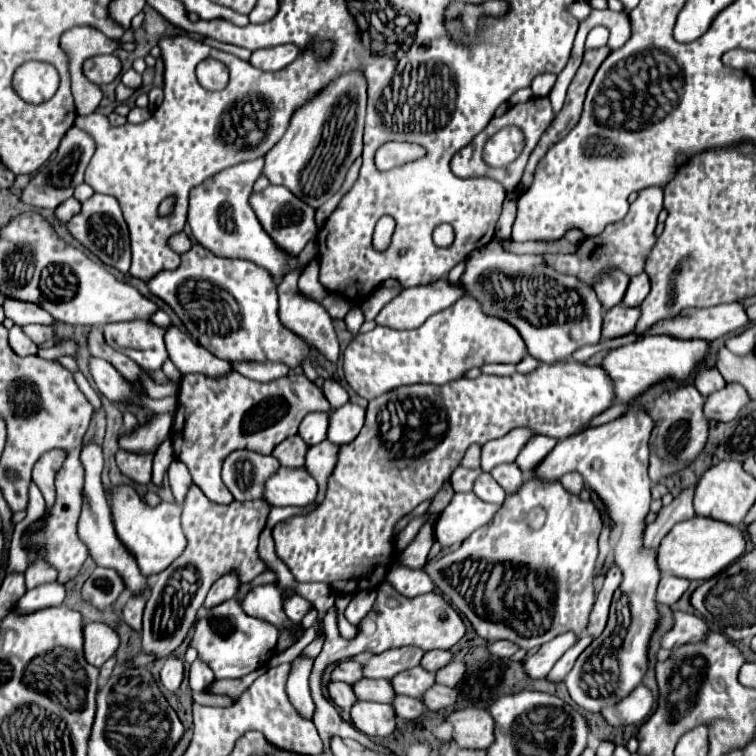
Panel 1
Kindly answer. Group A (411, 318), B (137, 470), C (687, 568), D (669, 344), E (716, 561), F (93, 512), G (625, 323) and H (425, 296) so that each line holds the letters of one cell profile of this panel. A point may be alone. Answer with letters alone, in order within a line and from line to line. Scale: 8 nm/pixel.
A H
B
C E
D
F
G

